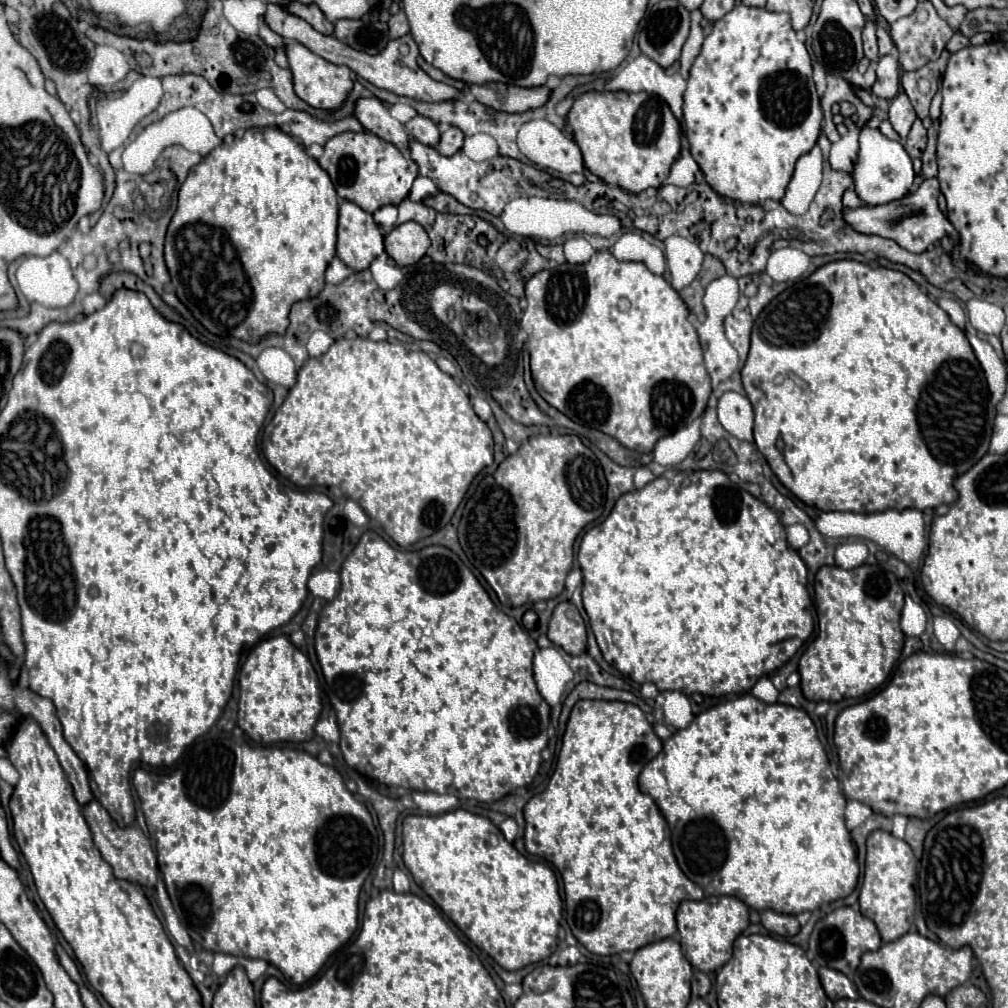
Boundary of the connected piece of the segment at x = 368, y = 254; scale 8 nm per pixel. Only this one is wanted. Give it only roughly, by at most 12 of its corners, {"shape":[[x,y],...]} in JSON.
{"shape":[[353,201],[339,207],[337,257],[363,271],[383,235]]}

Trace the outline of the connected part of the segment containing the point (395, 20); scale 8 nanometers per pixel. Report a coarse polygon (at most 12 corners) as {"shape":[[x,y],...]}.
{"shape":[[403,11],[391,15],[389,35],[399,39],[409,33],[409,23]]}

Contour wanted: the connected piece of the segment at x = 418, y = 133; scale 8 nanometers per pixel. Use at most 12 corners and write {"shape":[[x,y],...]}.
{"shape":[[423,115],[407,121],[415,141],[435,147],[441,137],[437,123]]}

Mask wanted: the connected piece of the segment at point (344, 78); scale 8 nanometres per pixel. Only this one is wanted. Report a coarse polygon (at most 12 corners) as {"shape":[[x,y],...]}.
{"shape":[[299,41],[287,43],[295,93],[317,109],[337,109],[353,87]]}

